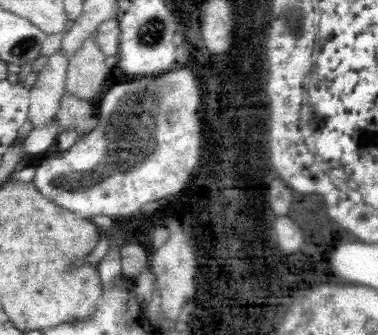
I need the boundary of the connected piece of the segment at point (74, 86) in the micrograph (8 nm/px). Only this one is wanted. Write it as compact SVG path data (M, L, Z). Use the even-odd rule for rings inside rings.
M95 34L88 36L84 40L80 50L69 59L67 66L67 77L65 80L65 92L76 96L80 100L88 101L90 104L100 96L103 92L103 87L109 81L107 76L110 75L111 69L106 67L104 60L105 54L99 49L99 46L94 42Z

